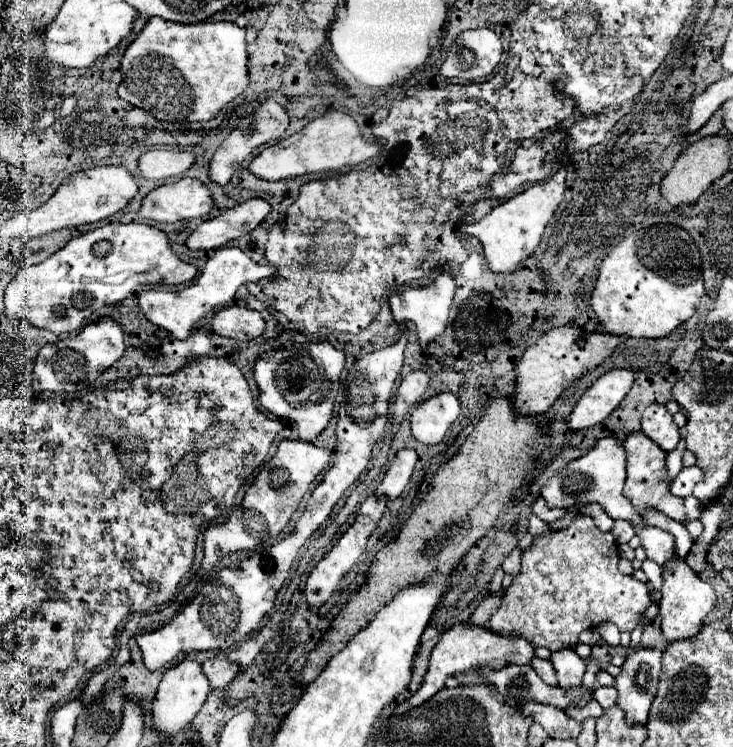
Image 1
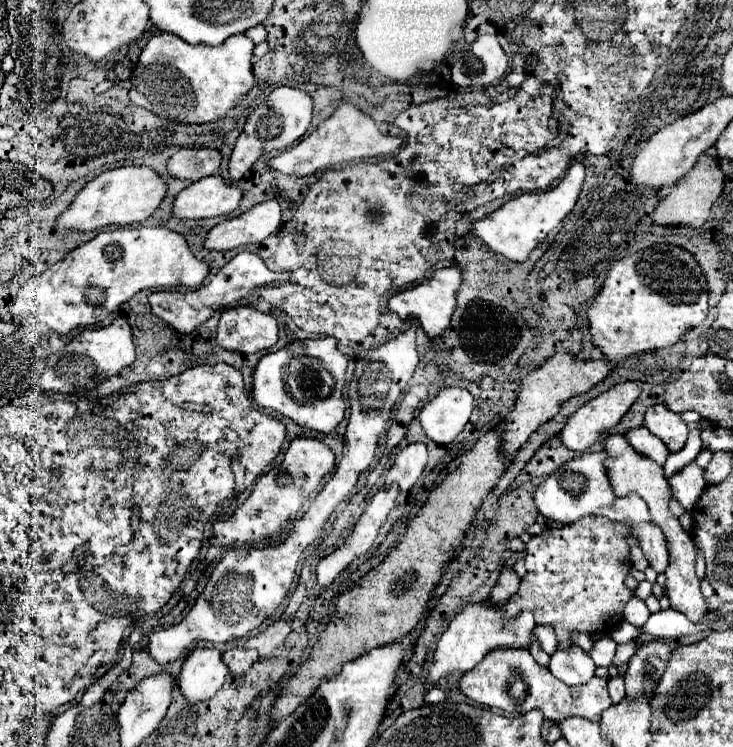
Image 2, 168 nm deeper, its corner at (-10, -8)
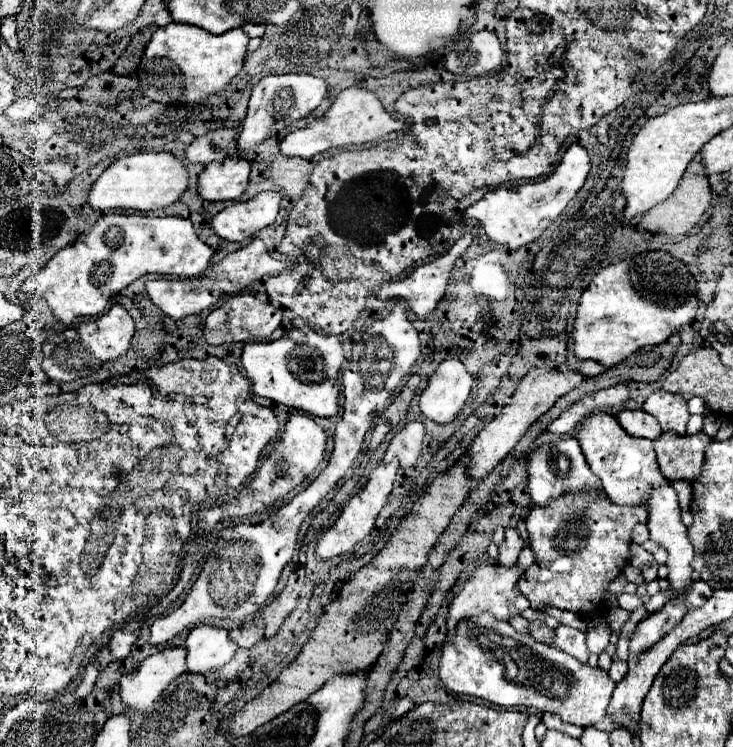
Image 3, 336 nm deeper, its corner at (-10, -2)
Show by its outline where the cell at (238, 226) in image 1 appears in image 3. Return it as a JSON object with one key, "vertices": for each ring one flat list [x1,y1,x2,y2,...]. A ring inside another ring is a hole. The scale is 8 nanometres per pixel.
{"vertices":[[260,192,252,200,234,202,212,218,212,230,230,242,242,242,274,222,282,196,278,192]]}

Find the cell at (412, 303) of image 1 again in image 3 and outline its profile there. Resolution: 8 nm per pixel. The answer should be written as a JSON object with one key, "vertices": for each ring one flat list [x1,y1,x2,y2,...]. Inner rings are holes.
{"vertices":[[470,234,462,236,460,240,454,242,454,246,452,246,446,254,438,256,438,258,432,260,432,262,426,262,424,266,418,266,418,268,416,268,410,276,406,276,404,280,396,280,396,282,384,284,382,288,376,290,376,296,378,296,380,300,406,300,408,306,412,308,412,312,414,312,418,318,426,318,426,316,438,306,438,302,442,300,444,290,446,290,446,284,448,284,448,278,450,278,450,270,452,270,456,258,460,258,460,256,466,252,466,248,468,248,470,242,472,242,472,236,470,236]]}

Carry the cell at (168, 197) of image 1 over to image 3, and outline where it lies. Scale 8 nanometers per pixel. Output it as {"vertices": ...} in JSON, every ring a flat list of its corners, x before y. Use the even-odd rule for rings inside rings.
{"vertices":[[226,158,224,162,210,162,200,174,198,192,204,200,240,200,248,186,250,162,240,158]]}

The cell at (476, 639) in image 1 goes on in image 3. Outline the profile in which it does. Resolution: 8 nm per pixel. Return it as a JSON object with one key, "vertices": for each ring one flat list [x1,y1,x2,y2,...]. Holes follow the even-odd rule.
{"vertices":[[480,564,472,570,470,578,466,580,464,588,460,590,460,594,452,600,450,604,450,620,448,620,448,632,452,632,456,628,456,624,464,618,476,616,480,612,492,612,496,618,508,620,510,616,522,614,526,608,530,608,530,602,526,596,520,594,516,582,522,576,524,568,520,568,518,564,514,564,512,568,506,566,498,566,498,564]]}

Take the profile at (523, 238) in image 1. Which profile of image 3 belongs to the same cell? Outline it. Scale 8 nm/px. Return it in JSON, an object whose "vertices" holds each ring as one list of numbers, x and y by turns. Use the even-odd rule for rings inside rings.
{"vertices":[[572,142,568,152,564,154,558,168,538,182,526,182,516,186,500,186,496,190,486,192,476,204,464,210,466,218,480,220,482,228,486,230,488,238,498,244,508,244,512,250,526,246,528,242,536,240,566,208,566,204,576,196,582,188,586,176,590,172,590,156,584,146]]}

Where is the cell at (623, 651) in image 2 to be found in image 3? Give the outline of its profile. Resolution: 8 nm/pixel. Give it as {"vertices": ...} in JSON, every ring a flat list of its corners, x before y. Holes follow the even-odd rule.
{"vertices":[[668,590,668,592,658,592,658,594,654,594,652,598,650,598,650,602,646,604,646,610,648,612,656,612,656,610,660,610,668,600,670,600,670,596,672,596,672,590]]}

